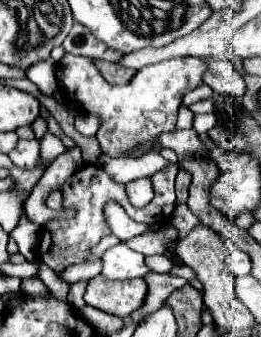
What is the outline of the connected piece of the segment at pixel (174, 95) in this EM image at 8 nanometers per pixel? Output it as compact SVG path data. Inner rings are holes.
M66 54L58 62L56 80L58 80L58 86L66 92L66 98L70 102L78 102L84 112L94 112L102 118L102 126L100 126L96 138L98 138L104 154L108 154L112 158L126 156L126 152L130 148L134 148L136 144L142 144L136 150L136 156L142 156L144 152L152 150L150 142L160 132L174 130L178 106L180 106L184 94L202 84L202 76L204 76L210 60L212 58L208 58L208 56L202 56L202 58L186 56L186 58L172 58L172 60L156 62L156 64L140 68L136 72L136 76L132 78L132 82L128 82L124 86L114 86L114 84L108 84L100 76L98 68L94 68L92 58Z

